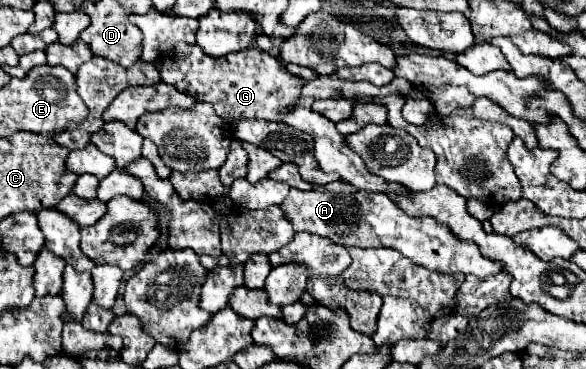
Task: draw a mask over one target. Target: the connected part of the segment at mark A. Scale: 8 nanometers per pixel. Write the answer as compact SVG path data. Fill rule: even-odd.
M334 181L322 187L312 187L310 191L290 189L282 207L296 233L308 231L328 237L330 241L346 247L390 247L416 265L448 275L464 273L484 279L502 271L496 261L488 261L486 257L482 257L476 243L456 241L456 237L448 233L446 225L440 225L430 217L408 217L386 193L360 191L344 181Z

